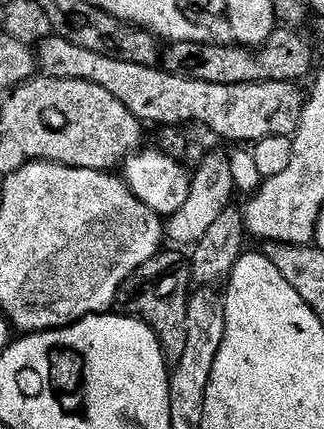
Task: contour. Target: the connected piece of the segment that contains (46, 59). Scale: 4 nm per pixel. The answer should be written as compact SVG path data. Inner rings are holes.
M49 36L37 43L36 66L47 78L64 80L84 80L100 84L100 88L112 92L128 112L132 112L144 124L155 122L158 128L163 126L185 127L185 122L199 122L206 130L211 130L218 138L227 138L230 144L253 144L271 138L284 136L290 138L298 130L302 116L304 94L293 82L249 82L248 84L208 84L204 80L188 80L184 76L169 74L158 66L141 66L128 60L116 60L112 56L100 56L100 52L88 52L68 40Z

